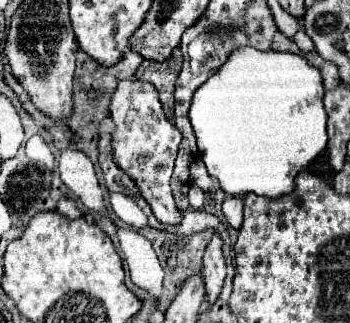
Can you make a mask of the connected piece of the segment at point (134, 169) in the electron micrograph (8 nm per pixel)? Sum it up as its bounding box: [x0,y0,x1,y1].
[110,80,182,226]

